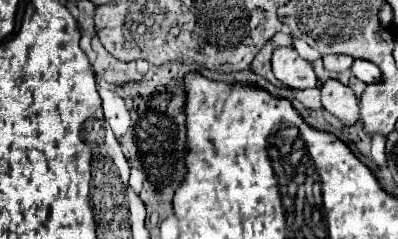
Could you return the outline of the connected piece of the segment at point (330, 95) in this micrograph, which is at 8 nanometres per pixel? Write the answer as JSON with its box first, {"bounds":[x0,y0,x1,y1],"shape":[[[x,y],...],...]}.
{"bounds":[321,79,359,125],"shape":[[[337,79],[321,83],[321,101],[325,111],[329,111],[341,125],[353,125],[359,119],[359,101],[353,89]]]}

